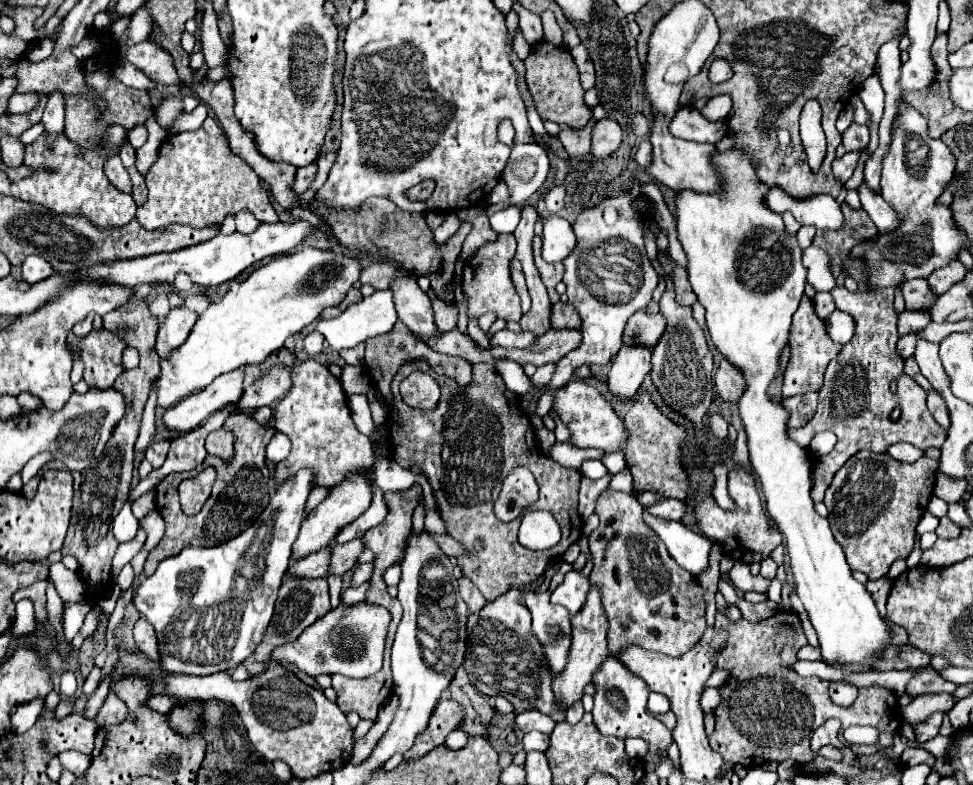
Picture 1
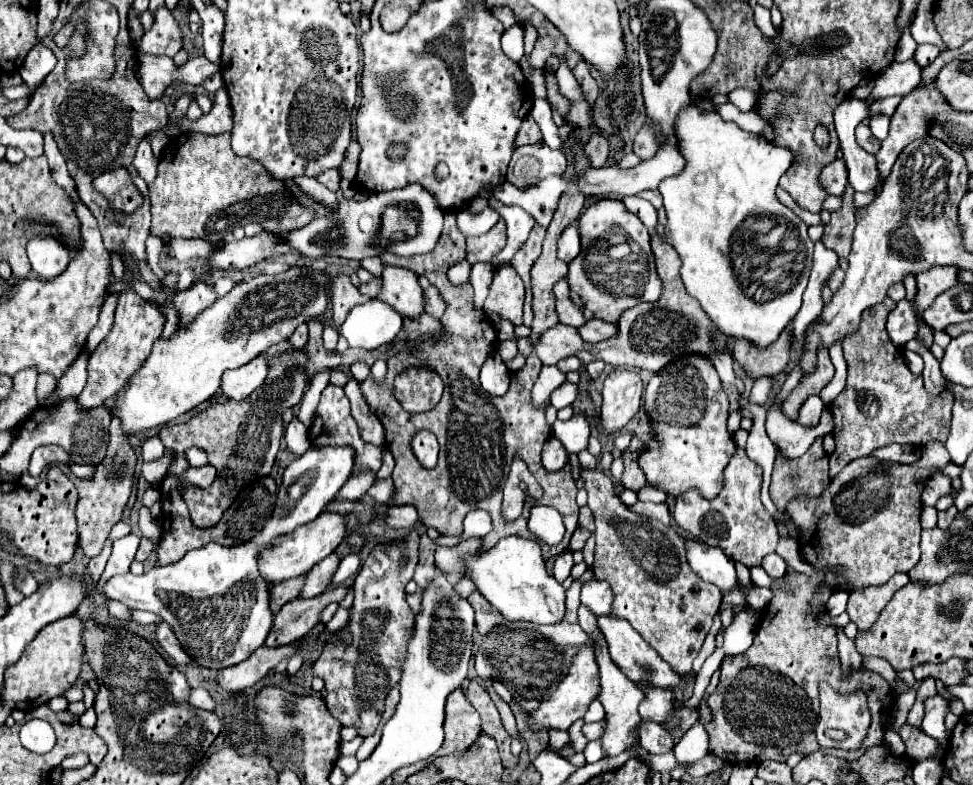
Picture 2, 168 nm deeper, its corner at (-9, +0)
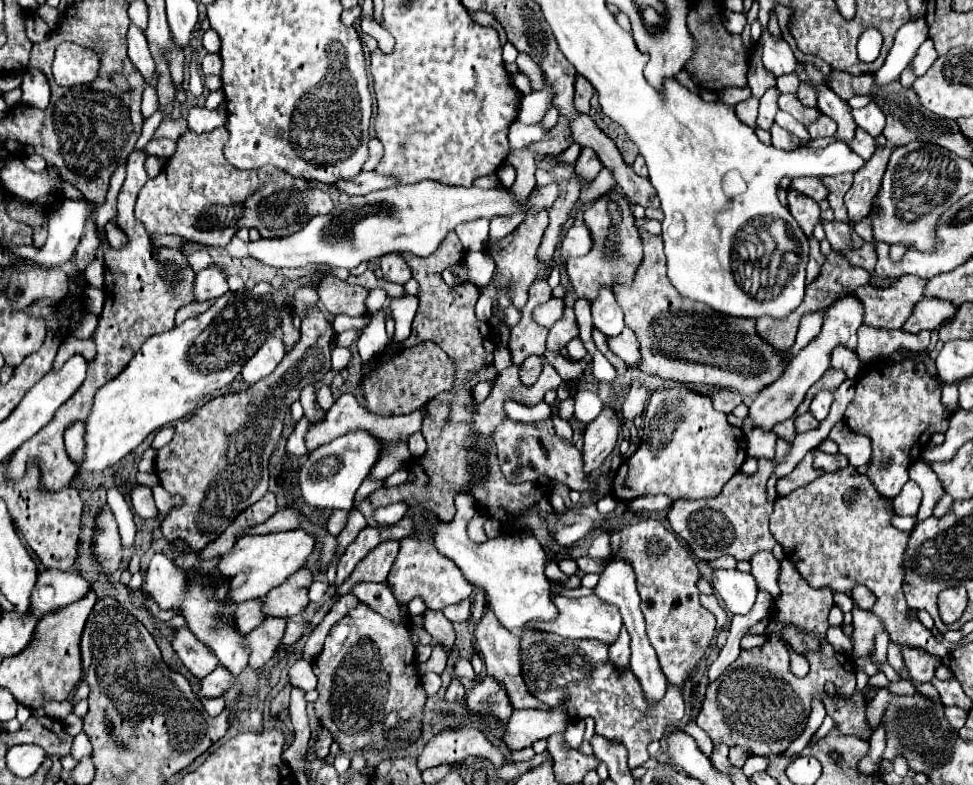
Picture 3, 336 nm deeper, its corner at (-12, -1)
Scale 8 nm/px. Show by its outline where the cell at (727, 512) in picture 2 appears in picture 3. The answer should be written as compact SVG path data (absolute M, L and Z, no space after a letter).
M758 459L758 471L754 475L736 473L714 499L698 501L676 501L670 507L668 523L678 537L682 537L690 551L704 561L714 561L722 555L732 555L738 561L750 561L758 551L772 551L776 541L768 529L772 515L772 503L766 499L766 481L772 473L768 459Z

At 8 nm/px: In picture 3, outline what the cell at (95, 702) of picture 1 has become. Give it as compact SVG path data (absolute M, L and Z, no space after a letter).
M78 733L76 737L74 737L74 745L72 745L72 757L76 759L76 761L80 761L82 757L86 757L86 755L90 755L92 753L92 745L90 745L90 739L86 739L86 733Z

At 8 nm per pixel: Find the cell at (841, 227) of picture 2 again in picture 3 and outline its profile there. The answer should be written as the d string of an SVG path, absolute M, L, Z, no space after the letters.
M842 173L842 175L834 175L826 176L824 179L826 183L830 183L828 185L828 189L830 189L830 195L828 195L828 201L830 201L830 207L832 207L832 211L834 211L834 217L838 219L838 221L850 221L848 219L848 213L846 213L846 207L844 207L844 195L846 195L846 191L850 189L850 185L852 185L852 181L854 181L854 175L852 173Z

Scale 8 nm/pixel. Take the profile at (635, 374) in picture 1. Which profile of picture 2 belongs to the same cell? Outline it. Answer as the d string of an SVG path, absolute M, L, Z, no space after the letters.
M613 370L603 384L601 396L601 426L605 436L619 432L641 408L643 382L637 372Z

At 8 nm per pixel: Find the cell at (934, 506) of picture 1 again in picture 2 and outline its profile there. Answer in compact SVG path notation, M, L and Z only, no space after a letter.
M931 506L921 508L919 522L921 522L921 526L923 526L923 528L935 528L935 526L937 526L937 510L935 510L935 508L931 508Z

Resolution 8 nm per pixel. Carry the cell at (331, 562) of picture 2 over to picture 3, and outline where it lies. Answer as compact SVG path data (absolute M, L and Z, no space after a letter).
M300 569L280 587L272 589L264 597L264 613L268 617L292 617L304 611L310 603L308 587L314 581L314 573L310 569Z

